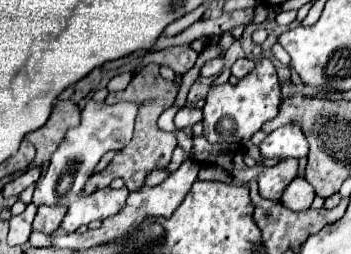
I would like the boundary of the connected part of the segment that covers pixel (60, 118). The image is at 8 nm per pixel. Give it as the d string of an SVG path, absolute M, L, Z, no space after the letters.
M70 100L56 102L48 122L42 128L26 134L26 140L32 142L34 148L36 148L36 158L34 158L32 166L46 166L50 162L52 152L62 142L66 130L72 128L72 126L78 126L78 124L80 124L78 106Z

